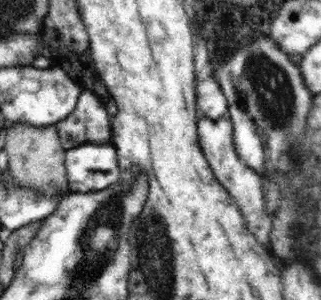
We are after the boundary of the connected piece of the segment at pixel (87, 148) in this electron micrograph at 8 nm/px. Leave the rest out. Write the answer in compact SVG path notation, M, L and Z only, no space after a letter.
M85 142L66 151L68 190L73 193L100 191L119 182L121 169L112 144Z

